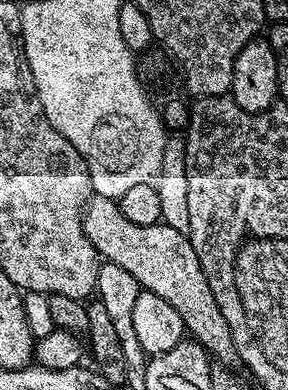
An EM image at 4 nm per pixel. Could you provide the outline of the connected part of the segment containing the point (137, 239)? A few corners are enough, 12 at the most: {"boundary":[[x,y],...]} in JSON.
{"boundary":[[111,198],[81,216],[98,255],[179,312],[214,363],[238,365],[199,256],[173,226]]}

